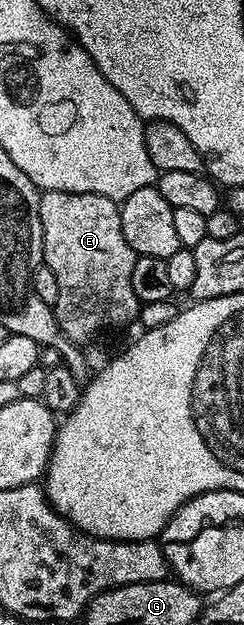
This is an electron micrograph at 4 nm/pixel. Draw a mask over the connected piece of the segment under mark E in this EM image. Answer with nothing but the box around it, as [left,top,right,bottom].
[40,192,140,346]

